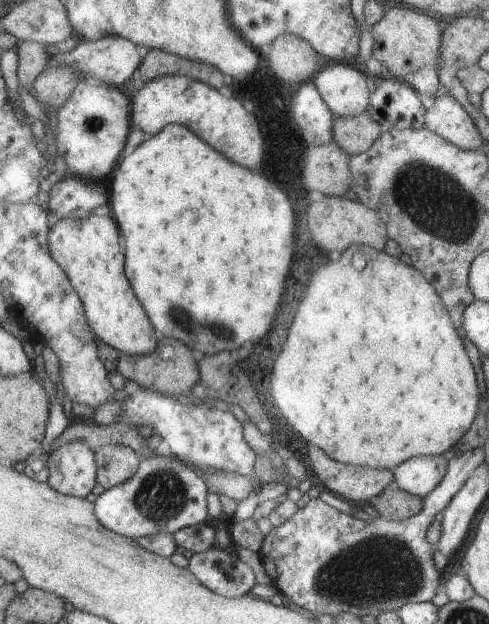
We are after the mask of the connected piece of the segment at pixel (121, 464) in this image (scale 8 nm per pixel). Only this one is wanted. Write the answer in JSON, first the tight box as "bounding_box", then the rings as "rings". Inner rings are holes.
{"bounding_box":[95,444,142,490],"rings":[[[105,444],[95,453],[97,464],[97,483],[107,490],[129,480],[137,470],[142,459],[127,446],[119,444]]]}

